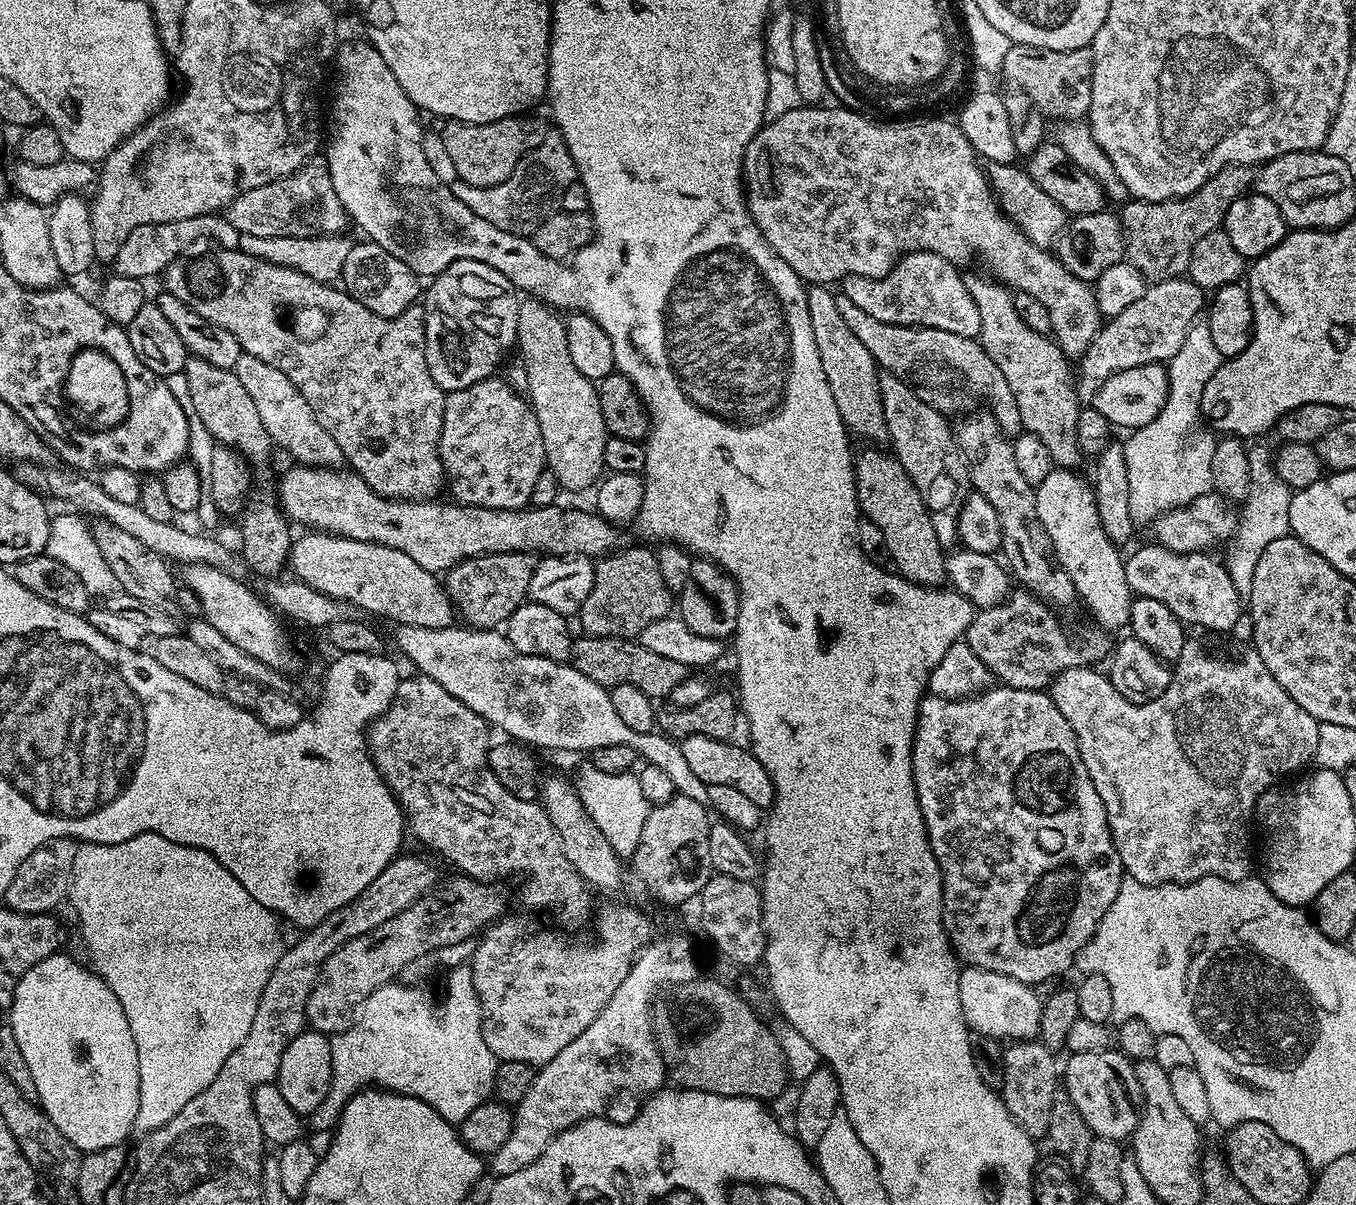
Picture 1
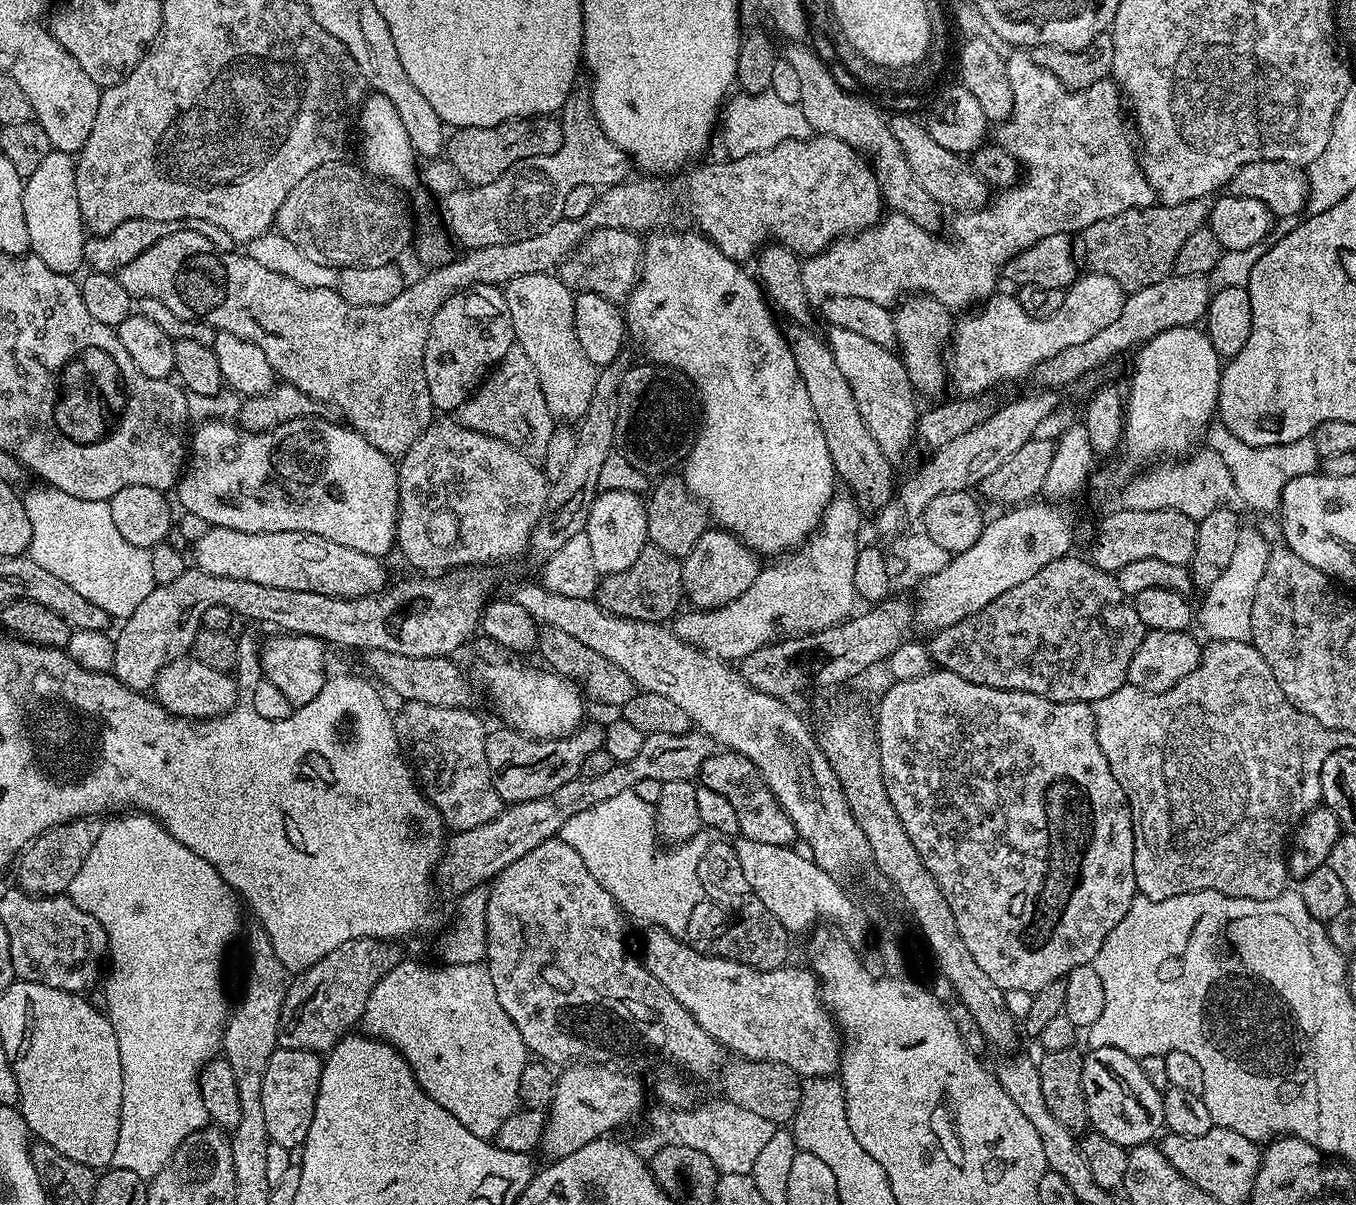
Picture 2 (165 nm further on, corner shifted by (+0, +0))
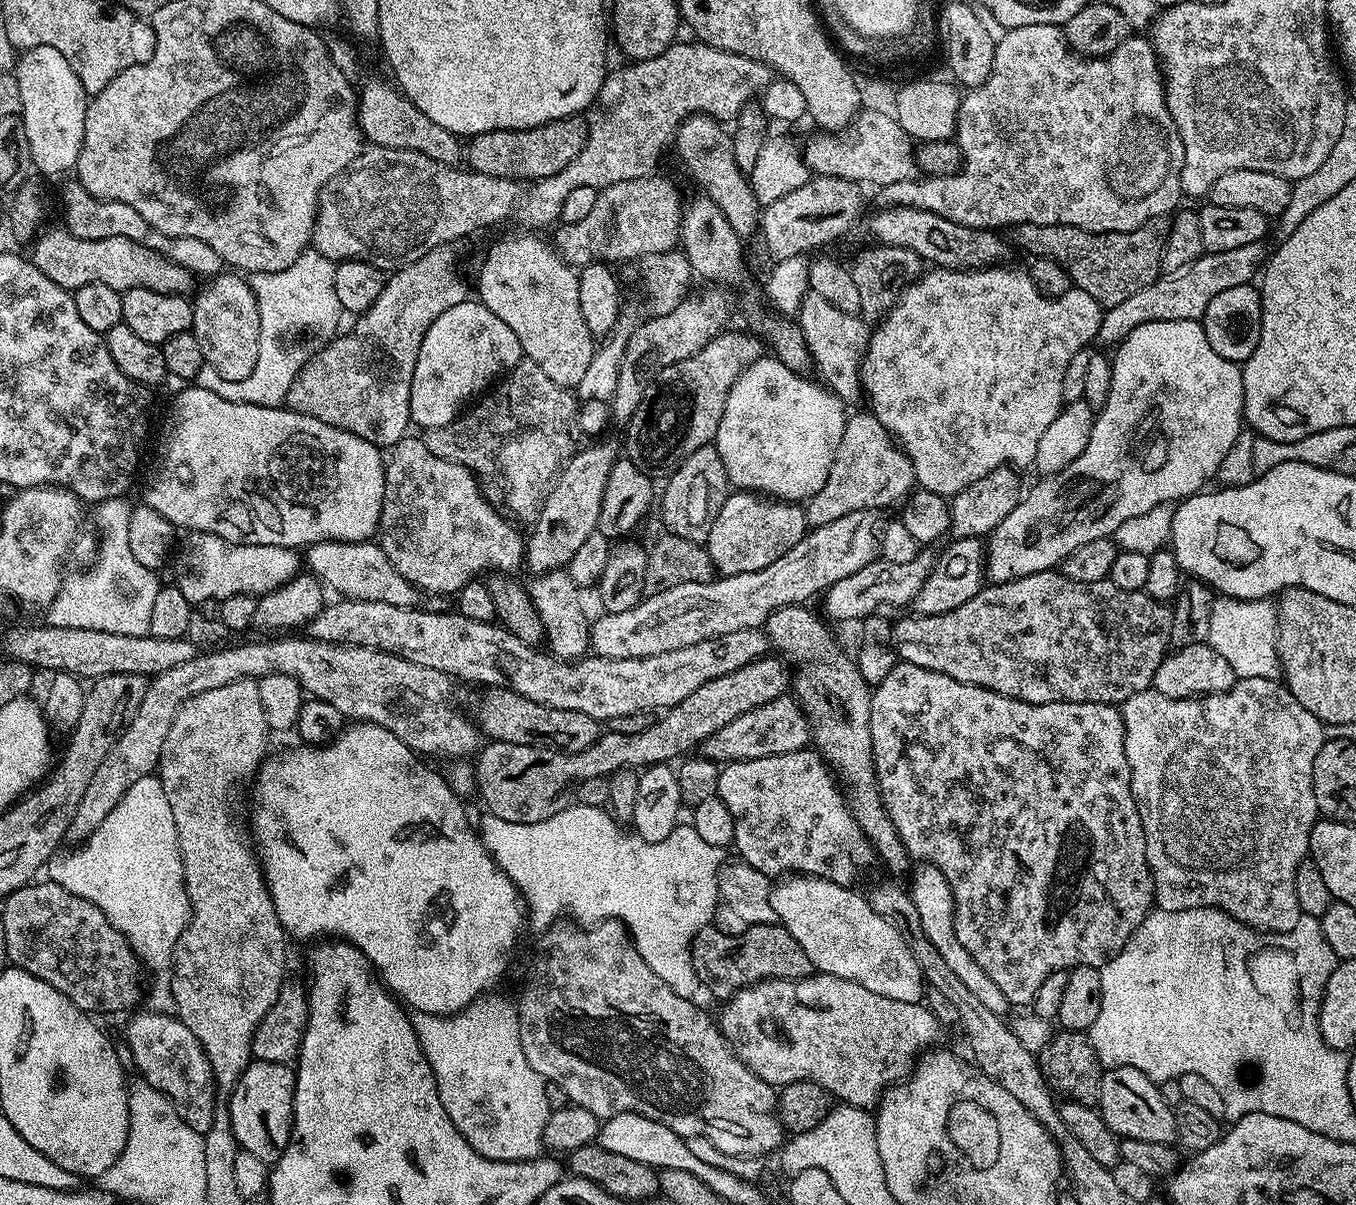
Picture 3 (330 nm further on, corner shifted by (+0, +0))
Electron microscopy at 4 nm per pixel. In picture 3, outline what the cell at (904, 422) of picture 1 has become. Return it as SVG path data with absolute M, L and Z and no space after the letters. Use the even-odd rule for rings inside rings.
M809 290L800 302L798 323L802 330L802 338L806 338L806 346L812 355L815 371L820 371L819 379L831 391L836 393L845 405L852 406L856 399L861 399L860 360L868 349L870 328L857 313L838 310L838 306L830 306L822 294Z

